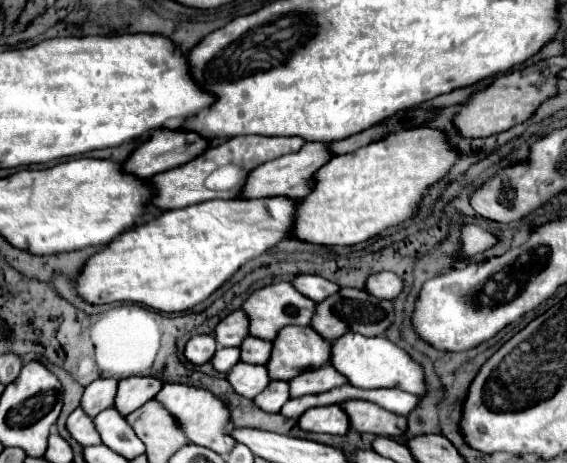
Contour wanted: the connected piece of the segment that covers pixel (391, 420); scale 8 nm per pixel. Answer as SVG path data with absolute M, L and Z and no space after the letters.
M350 399L340 403L342 411L348 415L352 429L360 433L372 433L382 437L402 437L406 433L406 417L394 415L370 401Z

